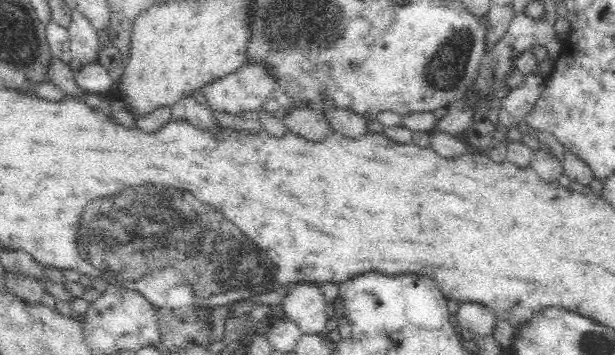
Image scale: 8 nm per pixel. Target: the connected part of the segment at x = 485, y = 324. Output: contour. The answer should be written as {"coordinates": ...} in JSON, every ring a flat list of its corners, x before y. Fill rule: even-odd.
{"coordinates":[[462,301,458,303,457,326,459,326,466,335,478,337,482,335,490,336,495,326,495,313,484,307,480,303,472,301]]}

